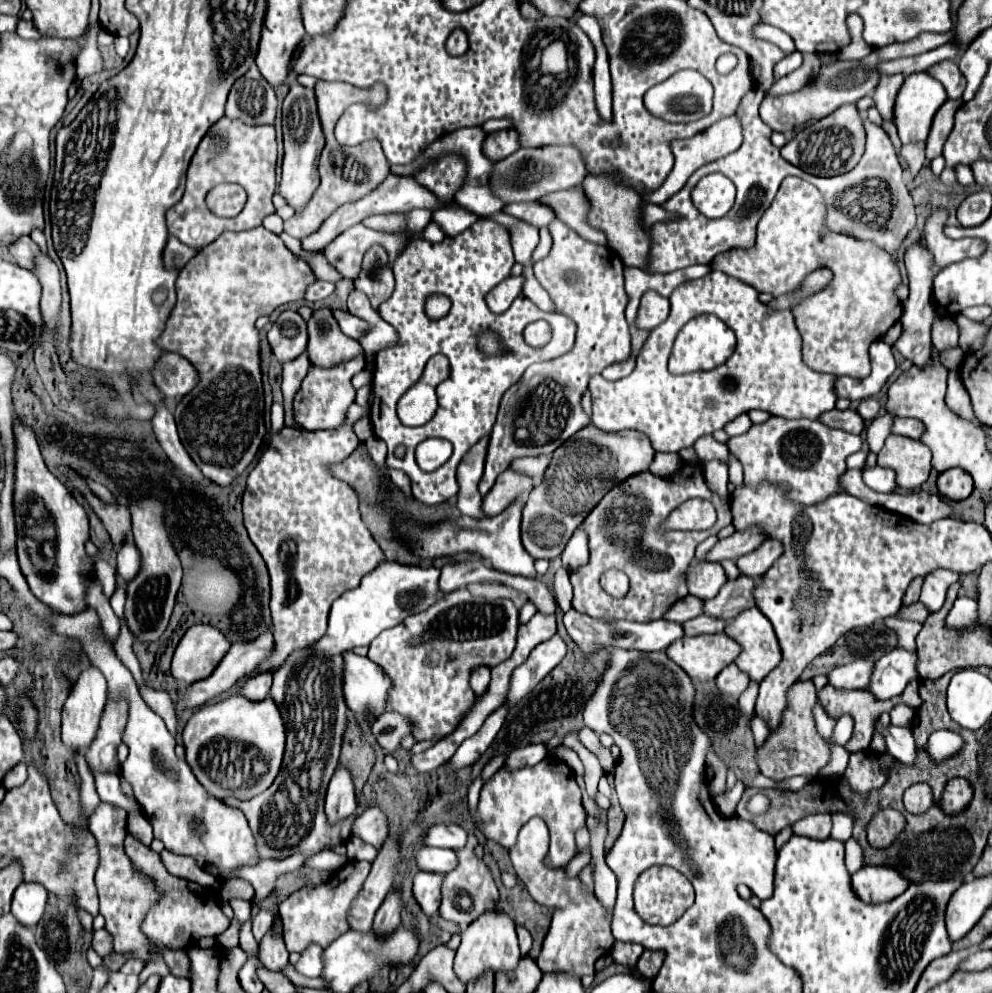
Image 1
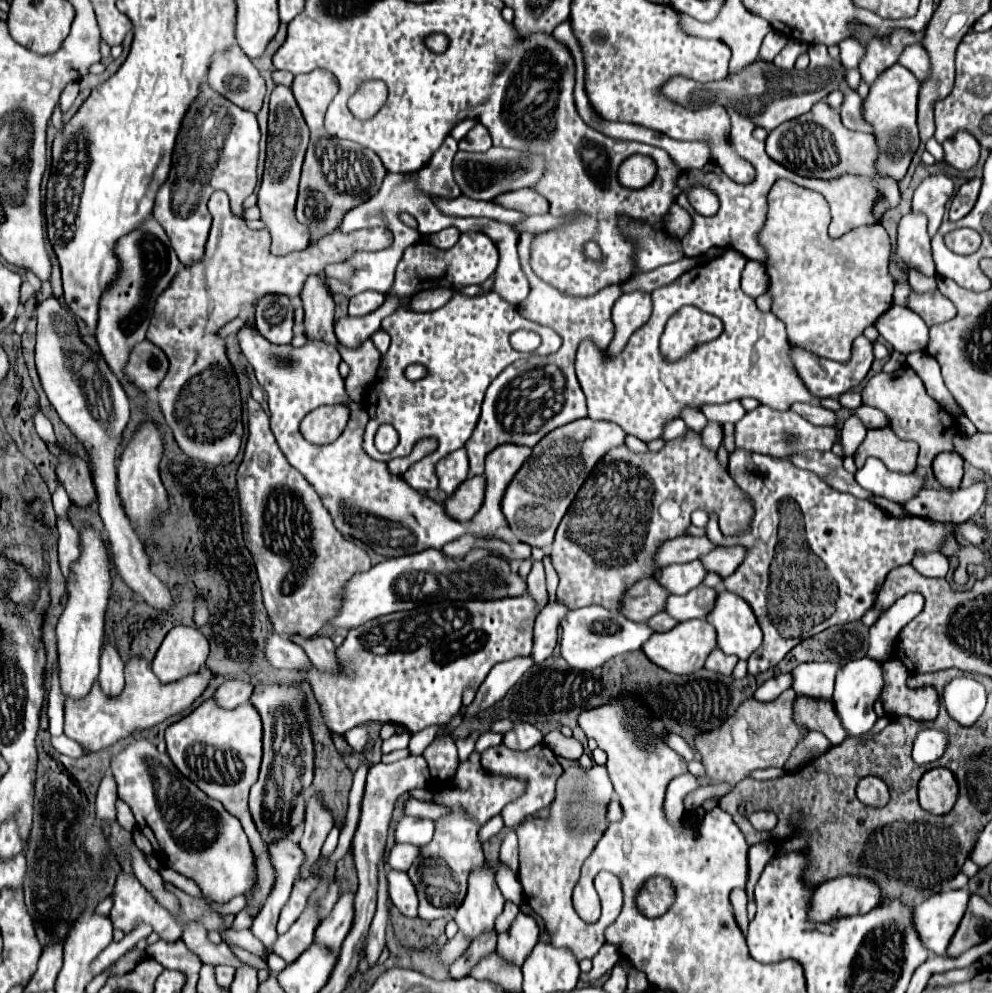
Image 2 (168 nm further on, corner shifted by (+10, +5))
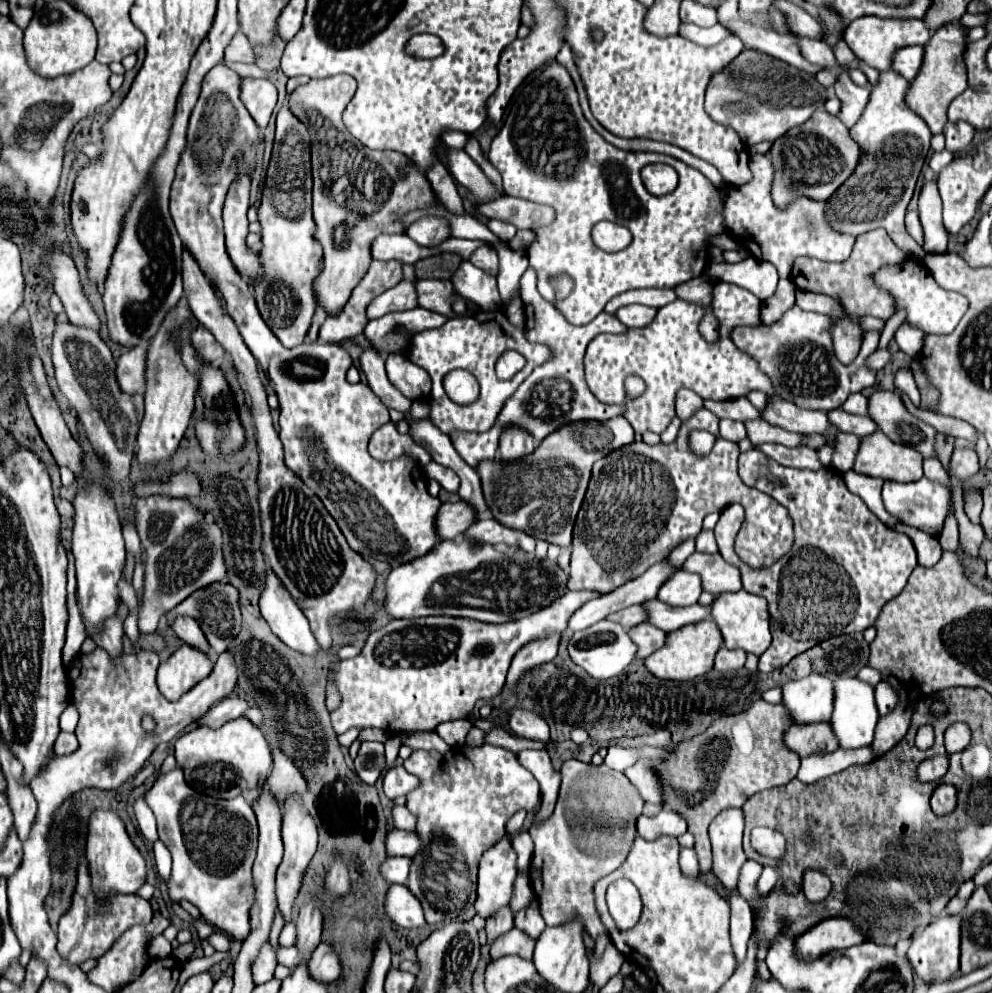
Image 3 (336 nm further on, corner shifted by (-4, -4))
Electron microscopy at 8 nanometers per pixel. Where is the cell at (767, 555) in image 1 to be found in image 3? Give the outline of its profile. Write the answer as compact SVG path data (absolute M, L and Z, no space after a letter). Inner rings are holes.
M692 553L686 563L682 565L684 571L696 573L702 579L702 589L718 595L724 591L738 591L742 589L740 571L738 567L726 563L720 553L706 555L706 553Z

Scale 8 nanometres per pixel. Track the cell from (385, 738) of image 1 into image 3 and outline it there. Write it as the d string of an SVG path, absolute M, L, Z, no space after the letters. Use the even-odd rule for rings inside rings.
M366 741L360 745L358 757L354 761L354 769L364 783L374 785L376 779L380 777L380 773L384 771L384 765L386 765L386 759L384 759L384 745L382 743Z

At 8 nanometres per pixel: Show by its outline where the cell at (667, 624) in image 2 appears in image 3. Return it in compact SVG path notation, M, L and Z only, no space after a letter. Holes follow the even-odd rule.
M640 623L640 625L632 627L628 631L628 635L638 645L636 657L640 657L640 659L646 659L650 653L654 653L666 641L666 633L660 631L660 629L656 629L654 625L648 625L648 623Z

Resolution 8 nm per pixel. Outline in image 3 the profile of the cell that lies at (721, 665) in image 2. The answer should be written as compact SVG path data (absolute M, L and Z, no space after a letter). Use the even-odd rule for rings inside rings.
M720 647L720 651L716 653L714 669L740 669L744 667L744 661L746 661L746 653L742 649Z

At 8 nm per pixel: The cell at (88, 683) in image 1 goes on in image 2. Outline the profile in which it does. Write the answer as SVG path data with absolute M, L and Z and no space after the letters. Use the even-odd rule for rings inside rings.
M84 528L80 540L82 556L78 558L78 564L74 564L72 576L66 584L68 604L56 626L60 654L60 688L64 698L72 700L84 698L98 678L98 660L104 646L104 612L110 594L110 558L104 542L100 540L100 534L92 528Z

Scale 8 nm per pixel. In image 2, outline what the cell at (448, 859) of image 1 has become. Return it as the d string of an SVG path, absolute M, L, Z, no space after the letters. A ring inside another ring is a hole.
M396 844L396 846L390 850L388 864L390 864L394 870L406 872L418 858L420 858L420 848L418 848L418 846L412 846L412 844Z

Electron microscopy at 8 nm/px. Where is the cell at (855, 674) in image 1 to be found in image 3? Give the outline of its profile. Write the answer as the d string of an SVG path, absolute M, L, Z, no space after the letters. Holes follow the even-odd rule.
M816 673L798 681L790 681L782 687L782 705L788 711L794 725L828 721L828 717L832 715L832 681L828 677L816 677Z

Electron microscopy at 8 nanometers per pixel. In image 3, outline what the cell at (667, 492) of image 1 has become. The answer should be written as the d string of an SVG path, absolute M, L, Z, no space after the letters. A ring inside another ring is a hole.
M702 407L692 417L682 421L682 427L674 443L646 445L644 441L634 441L630 445L624 445L624 449L616 449L602 457L600 461L596 461L592 467L584 503L574 525L568 589L572 591L590 589L608 593L624 585L626 581L642 575L650 565L656 565L662 559L666 559L676 545L690 537L696 537L702 529L702 519L708 513L722 511L726 505L732 503L740 503L746 509L746 519L738 533L738 557L752 569L770 567L778 559L782 559L794 543L792 519L788 515L788 509L774 501L770 495L764 495L762 491L744 485L744 481L738 475L738 455L740 455L738 445L720 437L718 417L714 417L714 413L708 413L708 409ZM694 429L704 429L716 437L714 449L708 457L698 459L692 455L688 447L688 433Z

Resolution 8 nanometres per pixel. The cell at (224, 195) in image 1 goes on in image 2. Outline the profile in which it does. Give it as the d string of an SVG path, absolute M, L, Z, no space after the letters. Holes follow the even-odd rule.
M216 190L210 196L208 210L214 222L204 256L184 266L158 296L146 340L162 348L170 360L170 370L158 386L158 402L180 450L192 460L220 466L236 458L244 436L238 378L228 360L220 330L240 314L242 306L254 306L266 294L300 296L308 276L322 274L326 264L342 262L350 252L390 246L392 232L386 228L358 230L350 236L330 232L306 250L276 256L270 252L270 232L250 230L242 218L234 216L226 192Z

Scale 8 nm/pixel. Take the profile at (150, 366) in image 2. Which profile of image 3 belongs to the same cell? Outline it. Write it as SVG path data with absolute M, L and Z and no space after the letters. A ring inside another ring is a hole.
M134 347L116 359L114 373L122 393L144 393L144 357L146 351L142 347Z

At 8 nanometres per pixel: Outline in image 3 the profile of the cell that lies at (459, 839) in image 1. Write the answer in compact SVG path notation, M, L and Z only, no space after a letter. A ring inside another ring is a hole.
M388 829L386 833L386 855L402 855L402 857L412 857L416 849L420 849L422 841L414 835L414 831L400 831L400 829Z

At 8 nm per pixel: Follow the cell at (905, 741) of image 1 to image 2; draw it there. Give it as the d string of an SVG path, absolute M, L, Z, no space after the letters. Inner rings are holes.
M860 658L860 660L852 660L850 664L846 664L842 668L842 672L838 672L838 680L836 680L836 688L834 688L834 706L836 712L842 720L842 726L846 728L846 732L850 736L862 736L866 732L870 732L878 720L874 708L874 702L878 700L878 696L882 694L884 688L884 668L880 660L874 658Z

